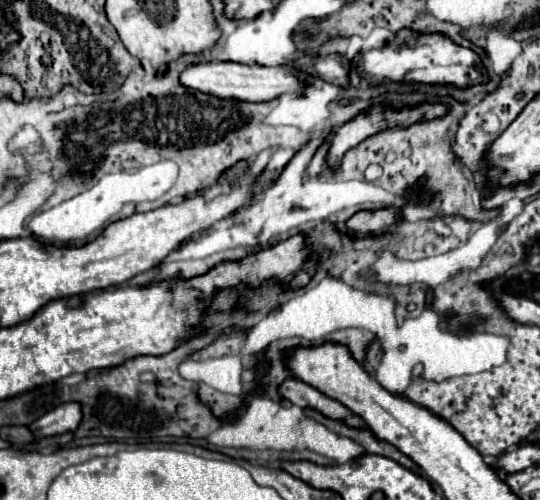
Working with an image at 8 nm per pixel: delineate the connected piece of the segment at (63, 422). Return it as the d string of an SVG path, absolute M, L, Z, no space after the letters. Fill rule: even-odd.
M67 402L41 416L29 428L35 436L55 436L69 430L77 430L79 422L81 422L81 404Z

